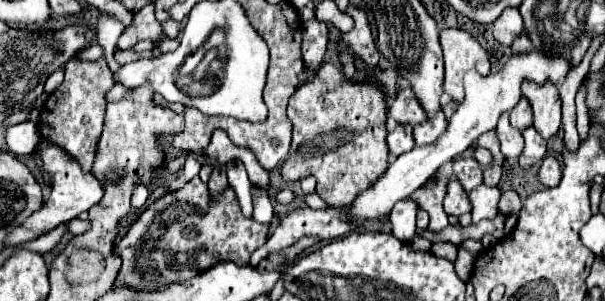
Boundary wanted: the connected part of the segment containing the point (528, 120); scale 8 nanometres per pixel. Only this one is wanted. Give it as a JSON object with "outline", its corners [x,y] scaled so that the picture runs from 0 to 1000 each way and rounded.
{"outline":[[[863,322],[856,336],[856,349],[843,369],[843,409],[856,435],[866,435],[866,429],[873,429],[879,415],[879,355],[876,355],[869,322]]]}

